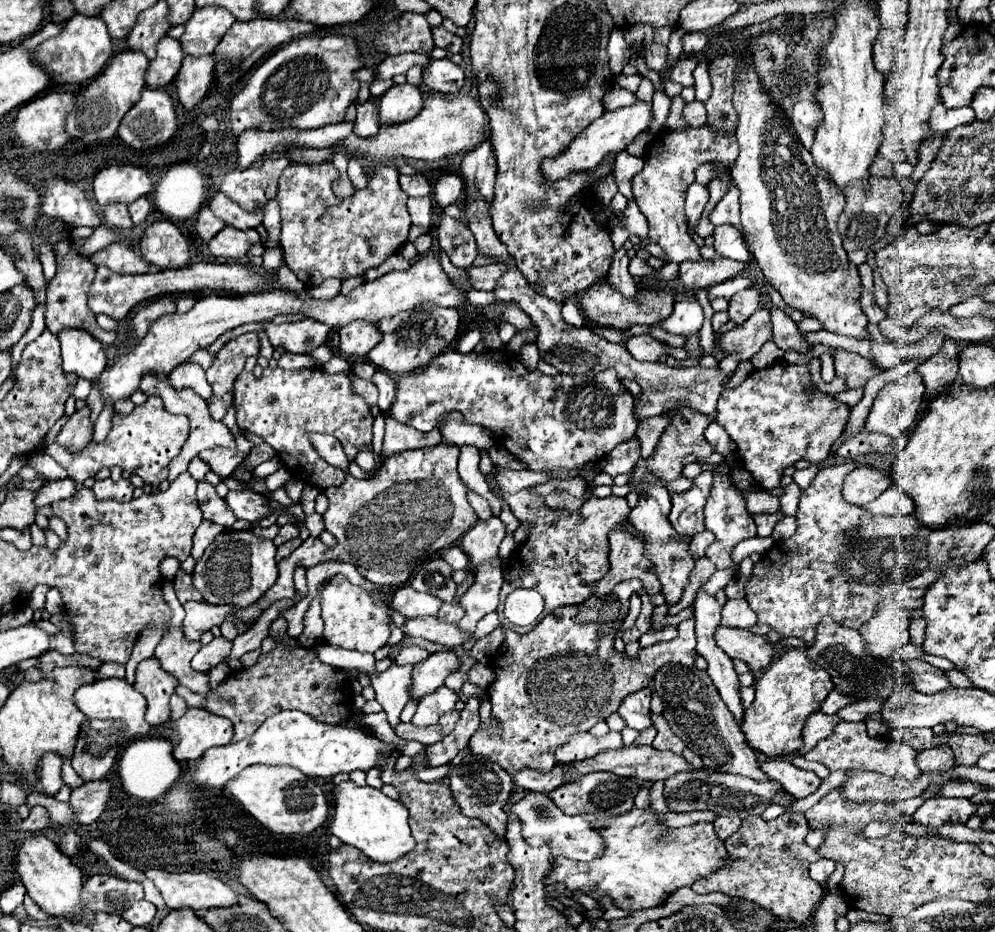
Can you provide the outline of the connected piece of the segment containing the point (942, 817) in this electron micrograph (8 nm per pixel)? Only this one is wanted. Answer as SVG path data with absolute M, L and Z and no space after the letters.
M936 797L936 799L926 799L912 817L920 825L940 827L946 823L966 823L976 811L978 805L974 805L970 799Z

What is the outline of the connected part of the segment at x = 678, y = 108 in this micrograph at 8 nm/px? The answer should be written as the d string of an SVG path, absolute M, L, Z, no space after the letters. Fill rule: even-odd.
M680 95L672 97L672 105L670 105L668 119L664 121L664 129L668 131L684 131L684 129L688 127L686 121L684 121L684 117L682 117L684 105L686 105L686 101L684 101Z

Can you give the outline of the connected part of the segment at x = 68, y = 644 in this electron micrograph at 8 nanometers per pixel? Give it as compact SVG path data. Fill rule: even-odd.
M62 634L52 635L49 644L50 651L58 651L63 655L71 655L74 653L74 645L72 637L66 637Z

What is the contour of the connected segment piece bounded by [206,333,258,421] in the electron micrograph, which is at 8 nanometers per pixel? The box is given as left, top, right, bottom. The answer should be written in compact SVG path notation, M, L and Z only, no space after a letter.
M244 333L224 343L216 353L214 363L206 371L212 385L212 399L208 399L208 411L214 419L222 419L232 405L232 383L244 369L244 361L258 355L258 333Z

